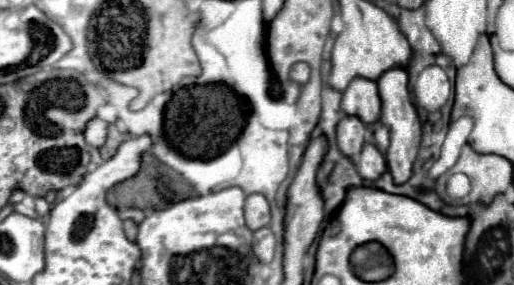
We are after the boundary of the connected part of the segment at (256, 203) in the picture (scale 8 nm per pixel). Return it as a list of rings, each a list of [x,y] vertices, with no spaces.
[[[247,195],[245,199],[245,225],[251,231],[267,227],[271,221],[269,205],[263,195]]]

